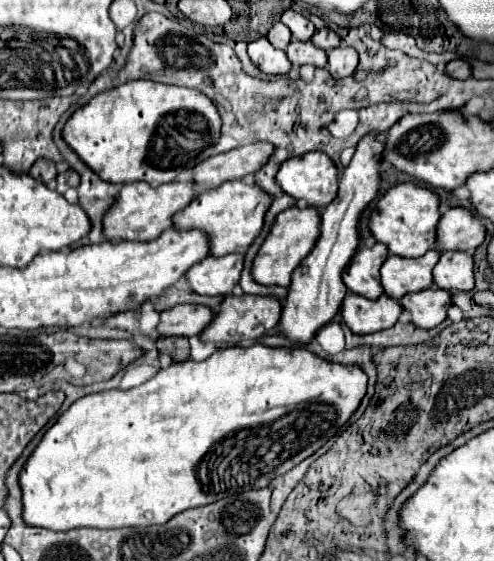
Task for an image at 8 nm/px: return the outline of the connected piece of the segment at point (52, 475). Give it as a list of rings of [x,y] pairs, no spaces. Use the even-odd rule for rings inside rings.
[[[252,343],[250,347],[226,347],[222,351],[212,353],[204,361],[192,361],[186,363],[172,363],[166,369],[160,369],[150,381],[146,381],[140,387],[120,391],[100,391],[94,395],[86,395],[70,405],[68,411],[64,411],[58,421],[44,433],[42,441],[34,449],[34,453],[24,463],[18,483],[22,489],[22,519],[26,525],[42,527],[50,531],[70,531],[78,527],[92,527],[92,529],[122,529],[122,527],[150,527],[150,525],[164,525],[170,521],[176,513],[182,513],[192,507],[210,505],[222,497],[230,497],[236,493],[244,493],[250,489],[262,489],[266,487],[274,477],[284,475],[292,467],[296,467],[302,459],[310,457],[314,451],[318,451],[328,439],[332,439],[342,425],[352,417],[356,407],[360,405],[362,397],[366,395],[366,373],[356,365],[340,365],[330,363],[314,353],[306,351],[304,347],[290,347],[290,349],[272,349],[262,343]]]

